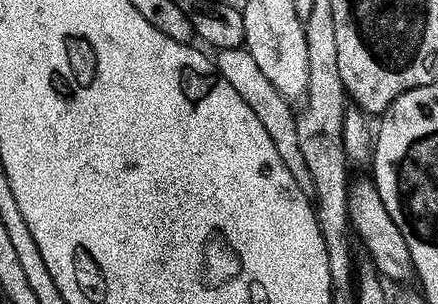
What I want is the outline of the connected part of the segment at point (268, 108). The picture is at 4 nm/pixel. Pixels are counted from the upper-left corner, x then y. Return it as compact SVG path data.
M245 46L232 50L217 49L216 67L221 76L228 78L232 90L236 90L236 94L240 94L240 98L244 98L244 102L248 102L248 106L252 106L252 114L256 114L256 118L260 118L260 122L264 122L264 130L268 130L268 138L272 138L280 158L284 158L284 166L288 166L289 172L292 174L292 178L296 178L300 190L304 190L308 194L313 193L312 174L308 174L308 165L304 163L304 154L300 151L298 116L290 109L293 108L291 101L285 100L280 94L280 90L276 90L276 86L260 70L259 64L252 59L252 54L248 54Z

